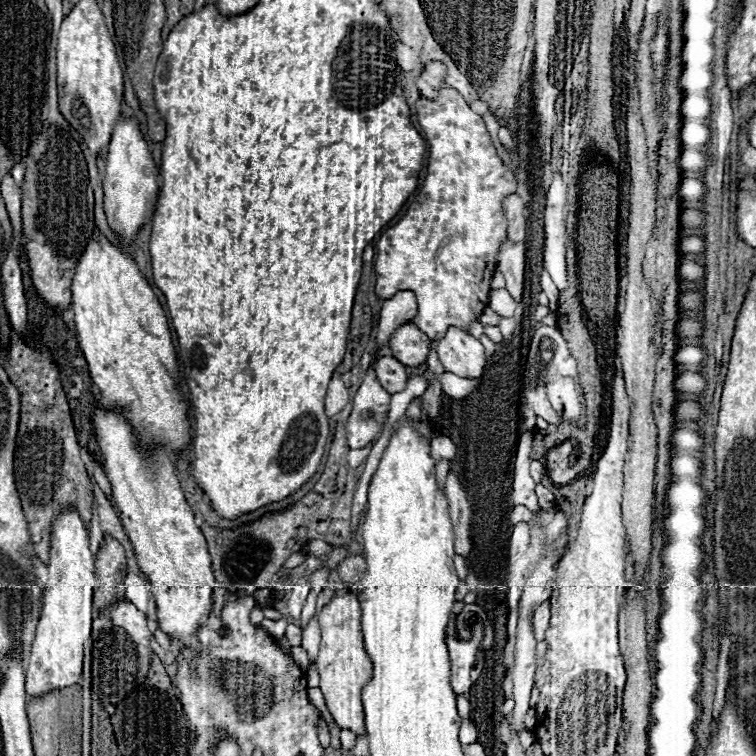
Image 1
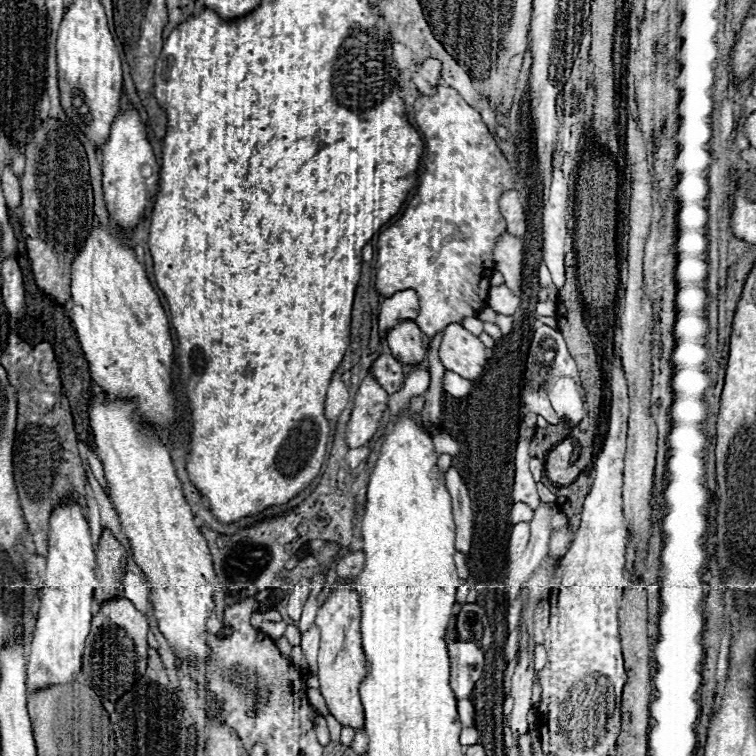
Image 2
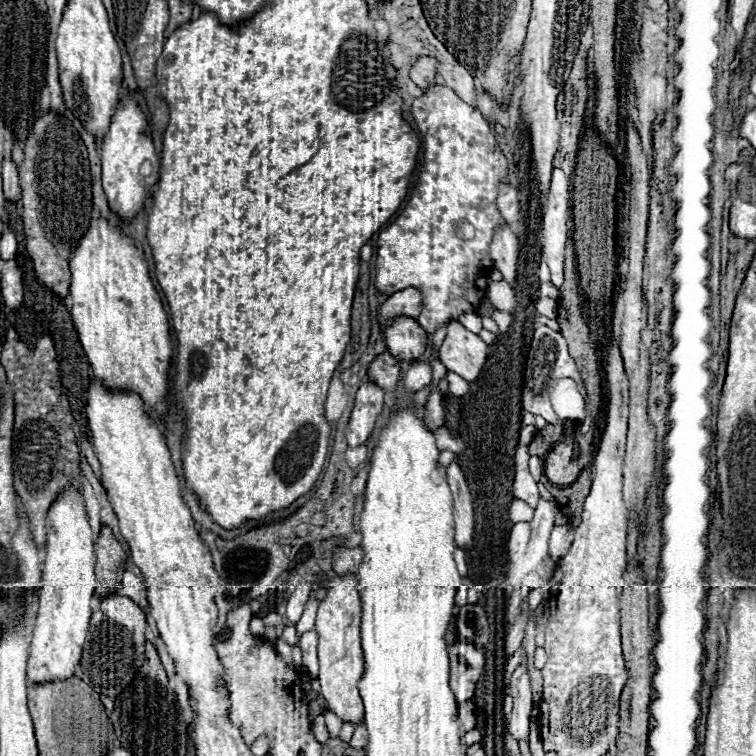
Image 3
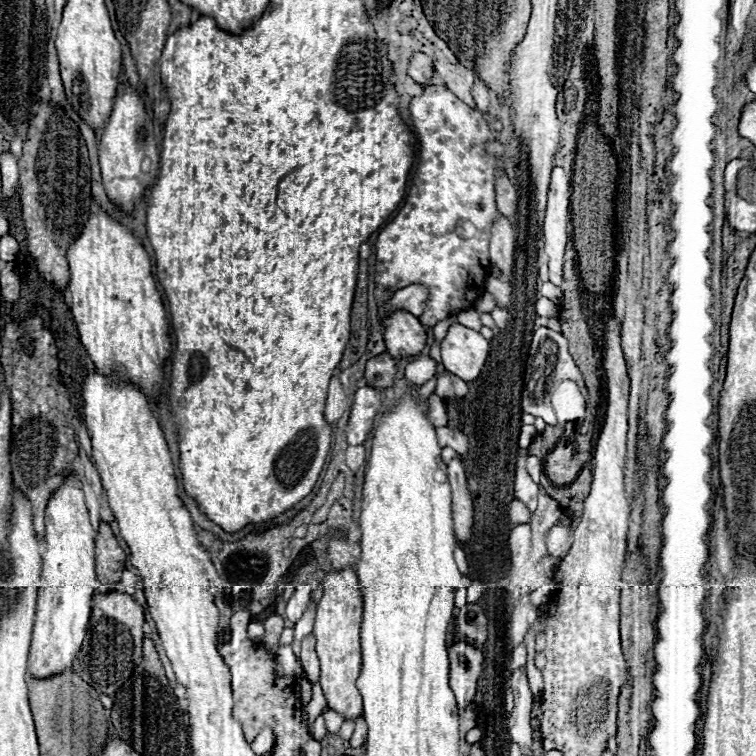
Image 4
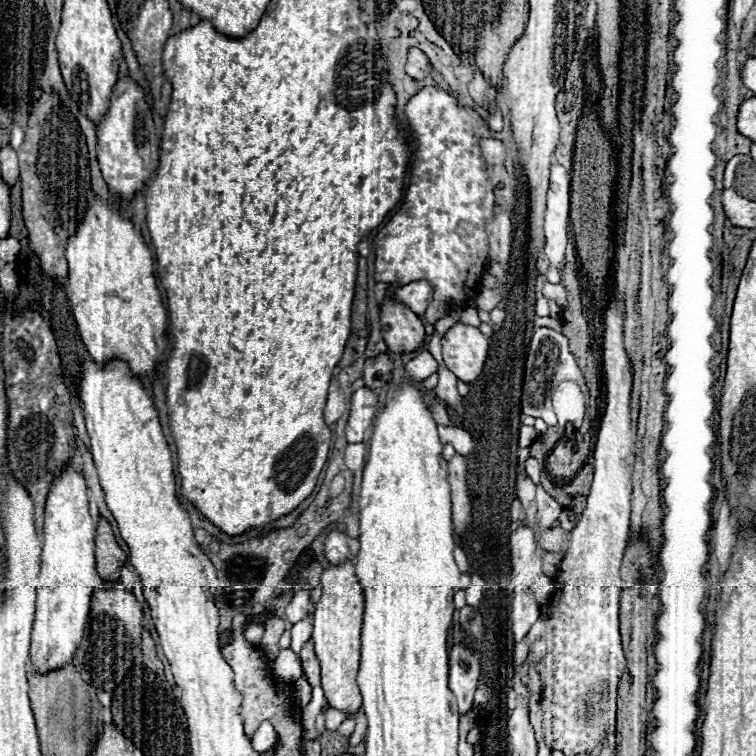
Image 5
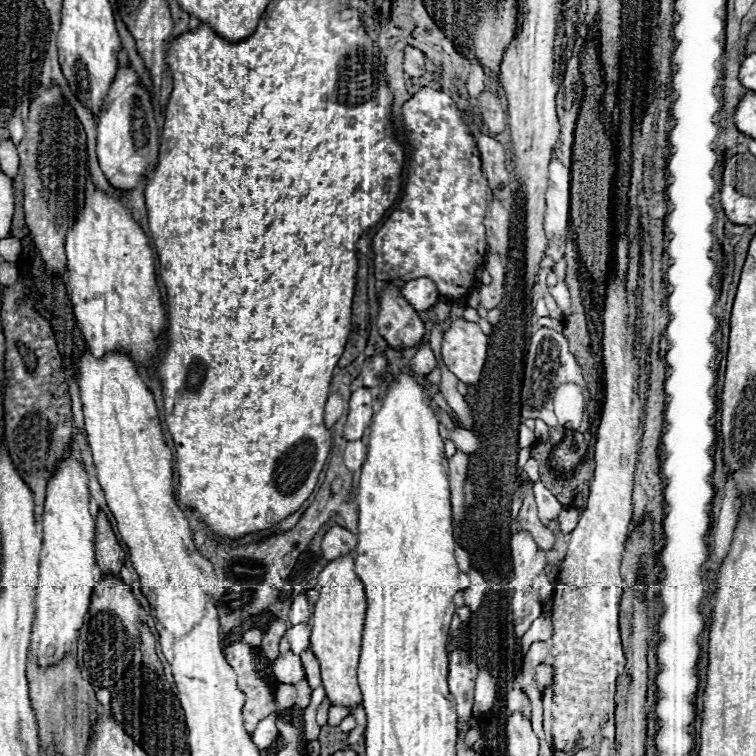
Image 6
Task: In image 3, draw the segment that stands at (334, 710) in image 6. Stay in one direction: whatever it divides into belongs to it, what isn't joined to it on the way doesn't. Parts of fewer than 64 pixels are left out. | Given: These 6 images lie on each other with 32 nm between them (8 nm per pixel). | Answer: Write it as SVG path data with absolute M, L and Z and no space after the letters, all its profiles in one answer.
M324 712L324 718L326 718L326 726L328 726L328 732L330 736L338 736L340 734L340 726L342 726L342 720L334 714L334 712Z

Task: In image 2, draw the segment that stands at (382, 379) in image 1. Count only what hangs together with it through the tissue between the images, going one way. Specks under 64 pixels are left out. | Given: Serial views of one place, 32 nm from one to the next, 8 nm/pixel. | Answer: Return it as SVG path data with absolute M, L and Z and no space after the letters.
M380 354L370 368L370 374L376 378L376 382L388 392L394 394L402 388L404 376L402 376L402 364L390 356L390 354Z

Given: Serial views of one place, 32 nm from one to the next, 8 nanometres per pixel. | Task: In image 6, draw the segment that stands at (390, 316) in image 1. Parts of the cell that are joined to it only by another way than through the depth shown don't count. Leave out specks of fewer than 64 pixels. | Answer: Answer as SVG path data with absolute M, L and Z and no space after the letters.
M416 278L406 282L406 286L402 288L402 296L412 304L414 310L422 312L434 306L434 302L438 300L438 288L430 278Z

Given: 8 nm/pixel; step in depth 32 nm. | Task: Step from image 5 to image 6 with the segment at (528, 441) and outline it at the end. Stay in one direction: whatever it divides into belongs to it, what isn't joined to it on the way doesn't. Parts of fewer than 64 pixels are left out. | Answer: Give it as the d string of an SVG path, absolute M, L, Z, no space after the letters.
M522 423L519 427L518 446L520 448L531 447L535 441L534 432Z

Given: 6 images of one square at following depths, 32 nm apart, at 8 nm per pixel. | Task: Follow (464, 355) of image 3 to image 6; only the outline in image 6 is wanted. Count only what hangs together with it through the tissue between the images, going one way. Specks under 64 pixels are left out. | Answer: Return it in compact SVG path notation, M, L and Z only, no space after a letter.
M456 318L444 332L442 360L446 368L464 384L474 386L484 370L488 336L476 322Z

